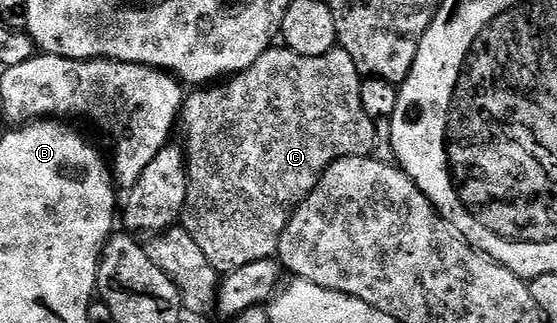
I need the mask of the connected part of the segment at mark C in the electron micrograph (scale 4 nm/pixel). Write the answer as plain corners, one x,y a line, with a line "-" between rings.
272,48
266,50
248,70
228,77
222,84
192,89
195,91
192,94
190,91
184,97
181,130
183,126
183,134
187,137
187,203
181,215
181,225
189,232
189,236
193,236
193,240
197,240
201,252
205,252
209,264
213,264
213,268
219,271
220,275
232,274
237,268
245,268
245,264
253,264
257,260
275,258
279,253
281,232
285,232
291,214
295,207
309,196
309,192
317,188
323,173
342,158
365,158
374,155
376,119
371,118
369,112
365,112
365,108
361,108
362,83
363,78
357,64
353,64
353,56
349,56
349,52
344,50
336,48
325,52
325,56
301,56
286,48

